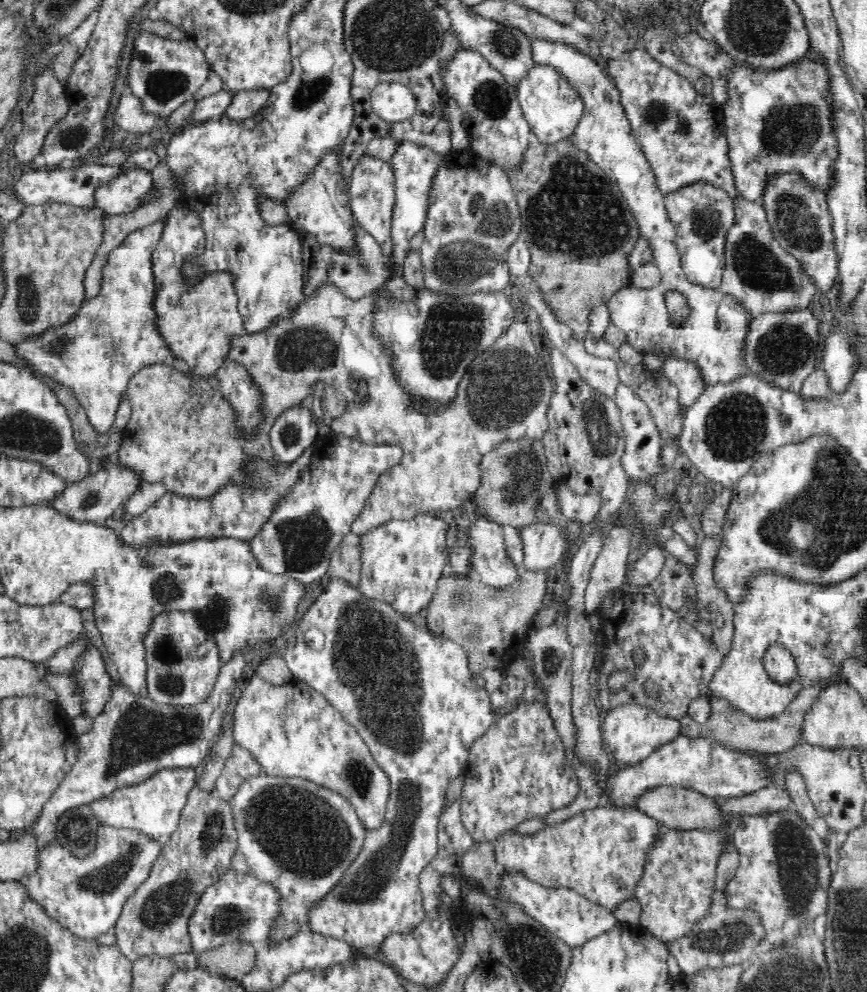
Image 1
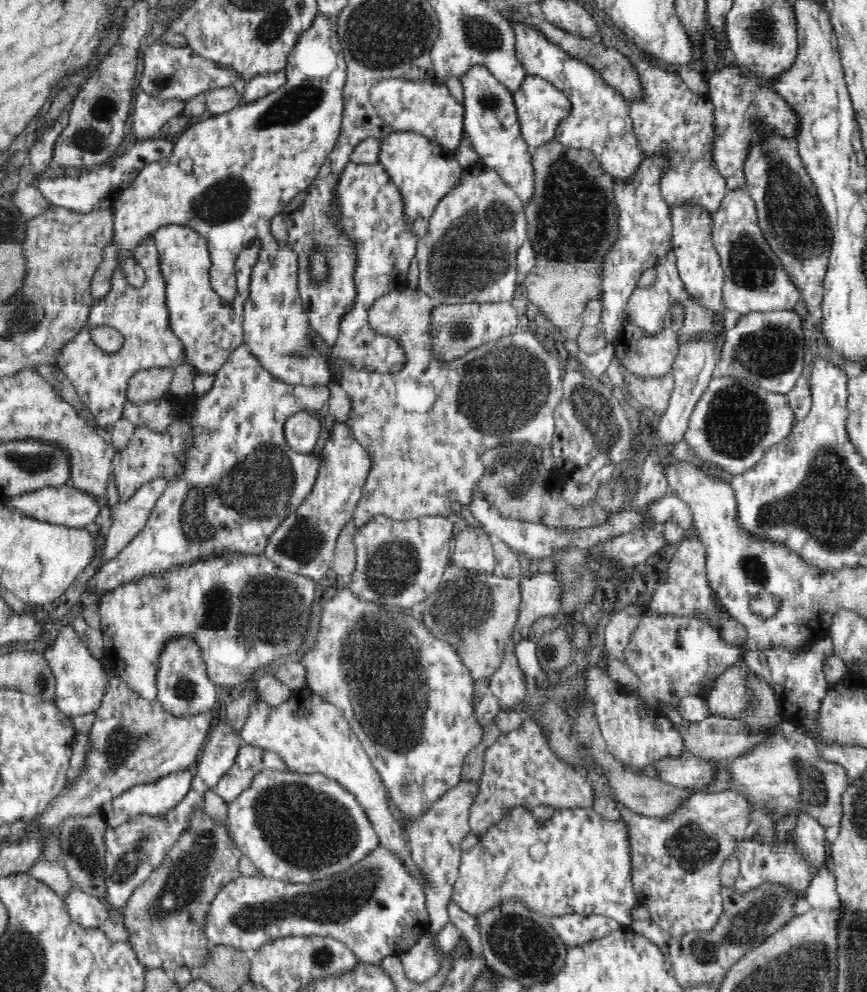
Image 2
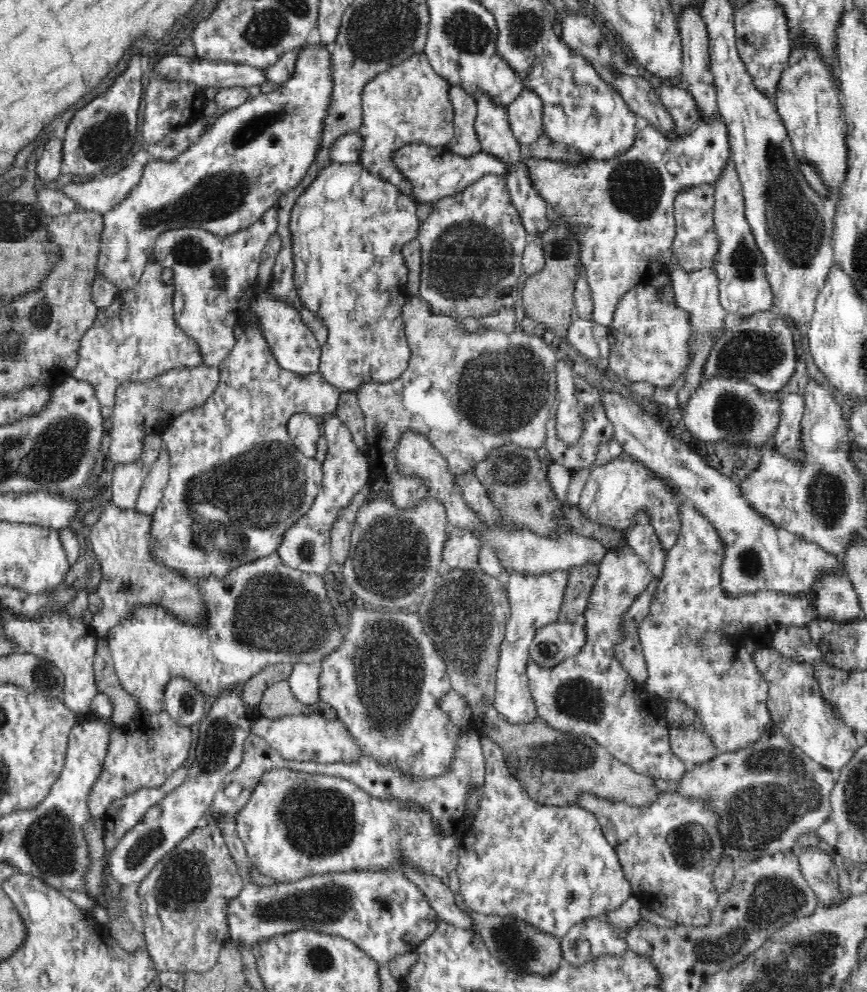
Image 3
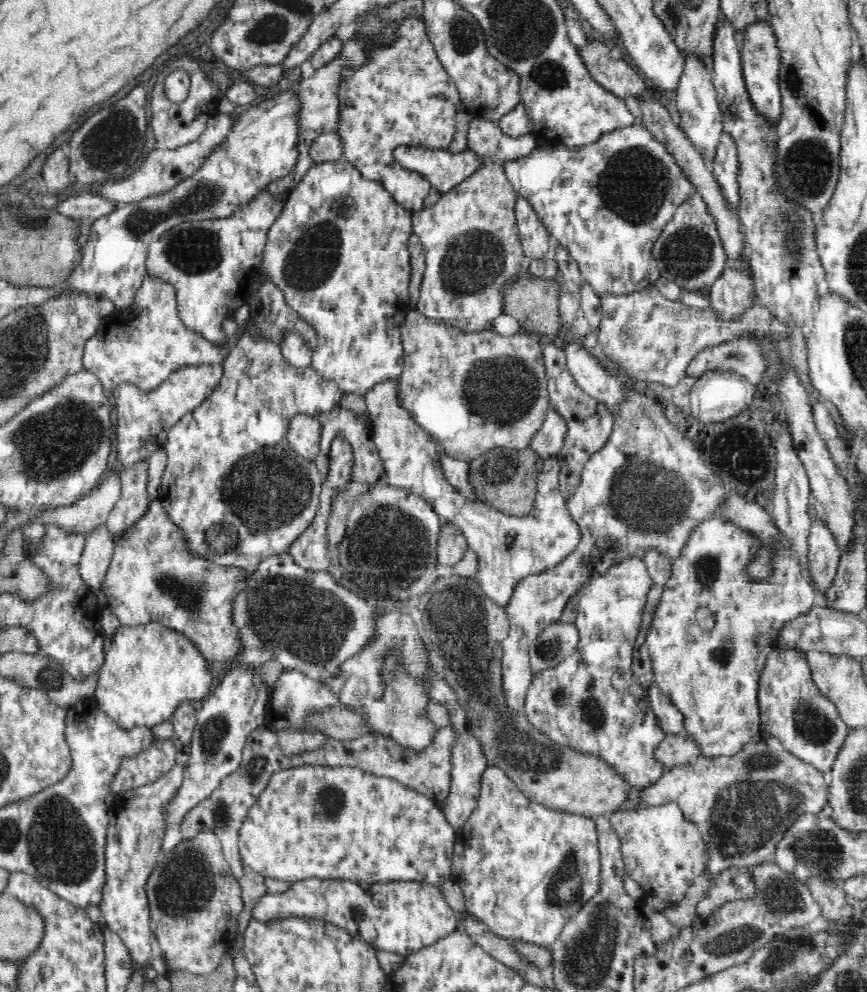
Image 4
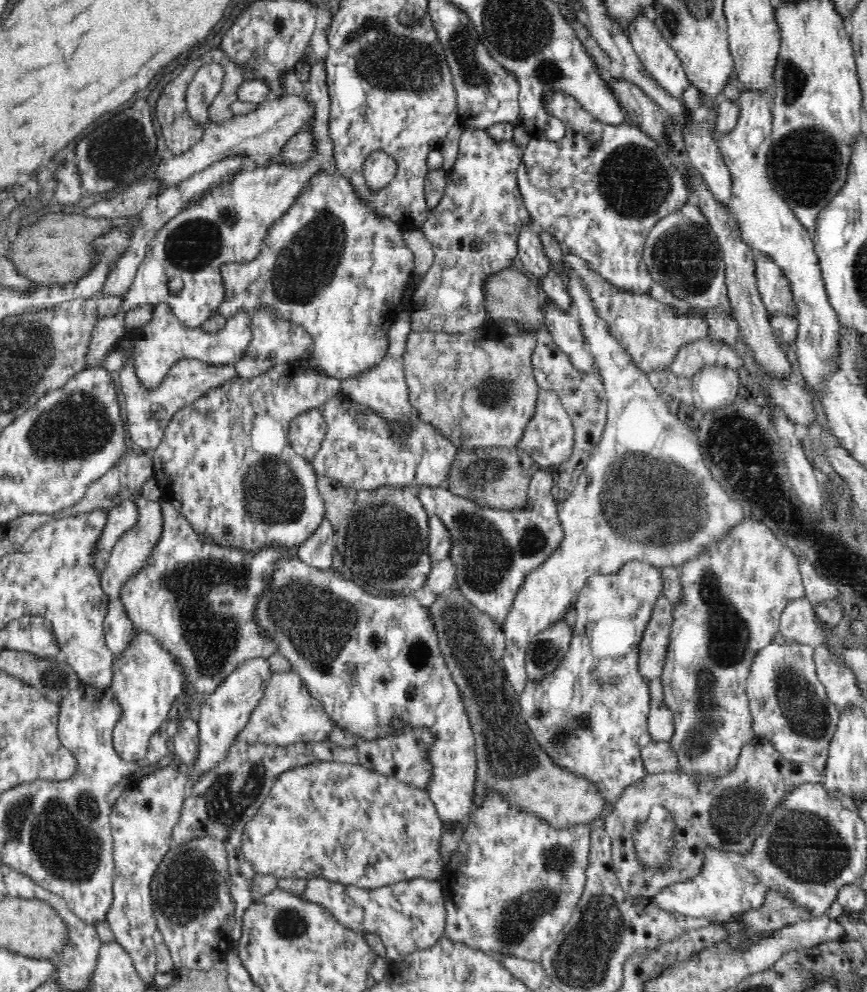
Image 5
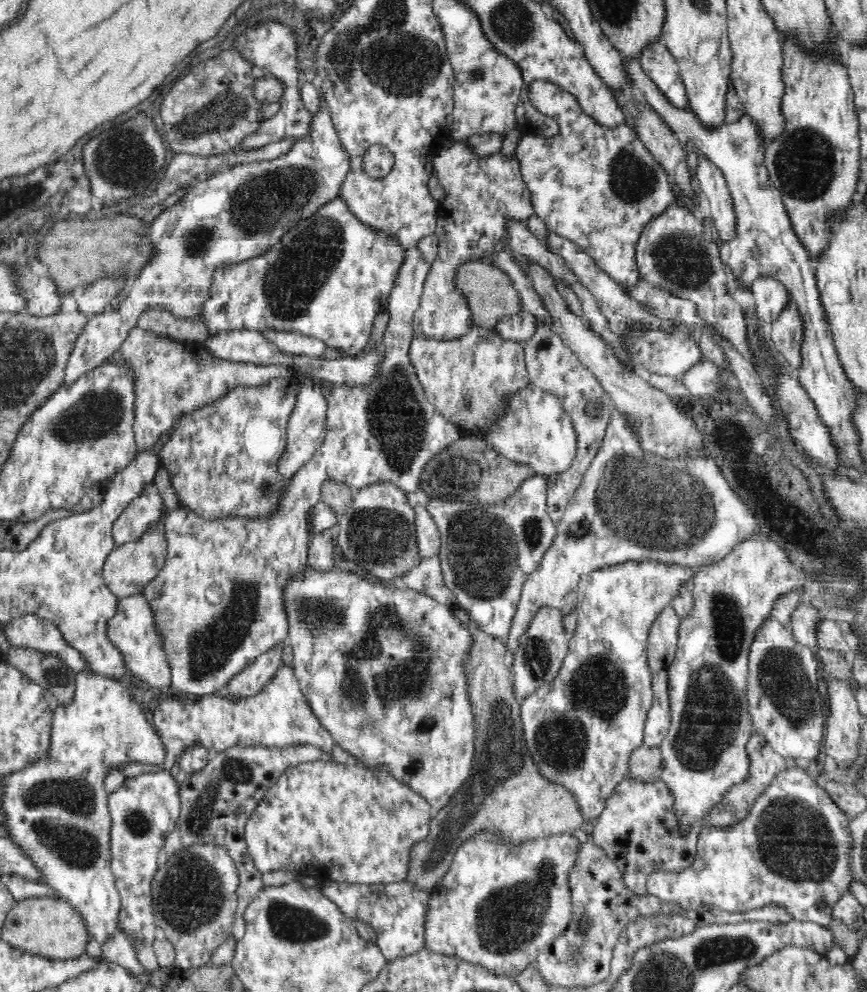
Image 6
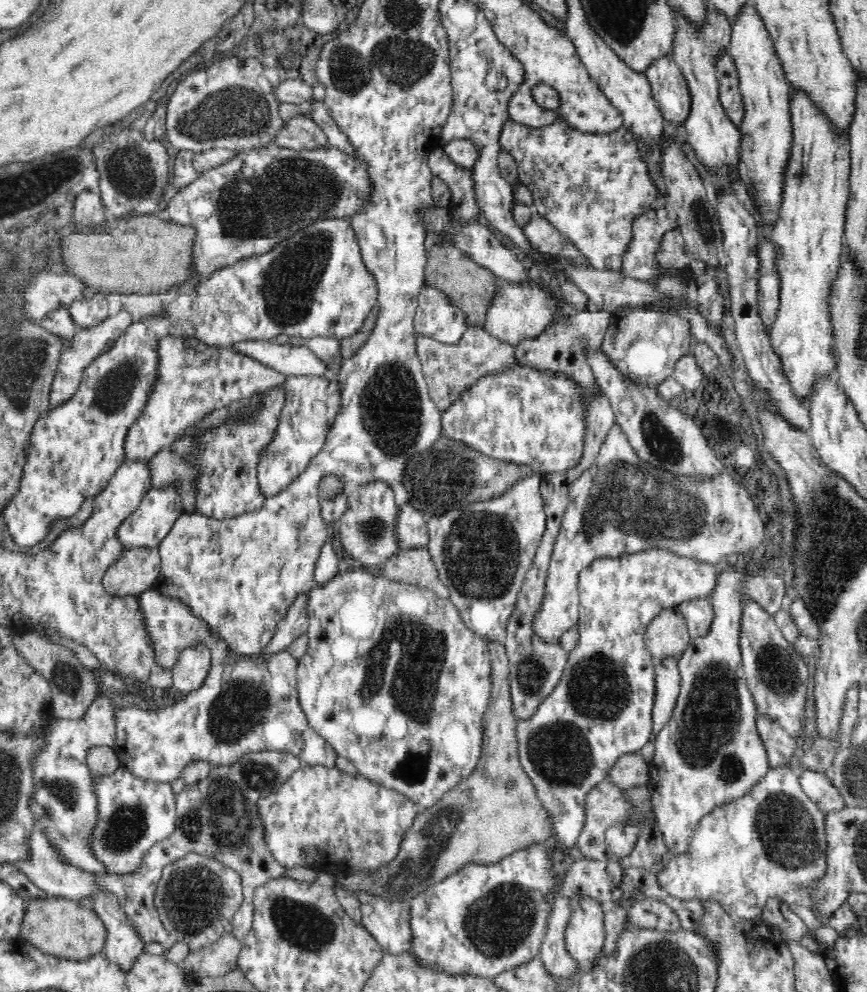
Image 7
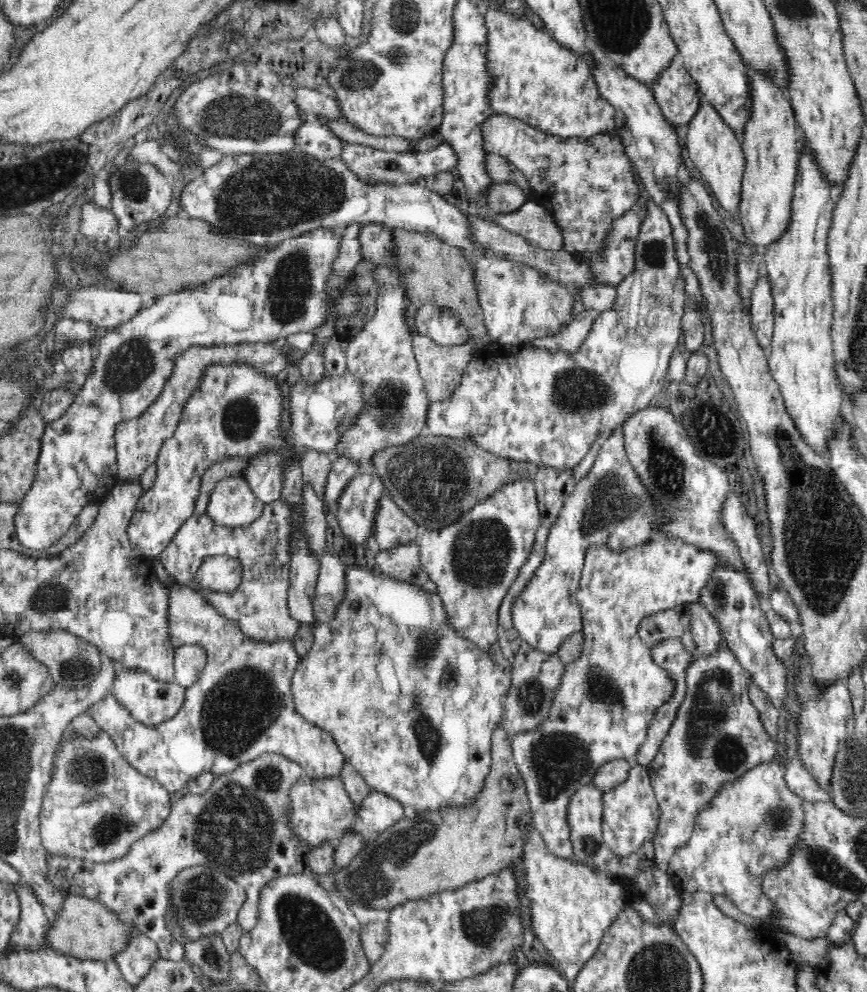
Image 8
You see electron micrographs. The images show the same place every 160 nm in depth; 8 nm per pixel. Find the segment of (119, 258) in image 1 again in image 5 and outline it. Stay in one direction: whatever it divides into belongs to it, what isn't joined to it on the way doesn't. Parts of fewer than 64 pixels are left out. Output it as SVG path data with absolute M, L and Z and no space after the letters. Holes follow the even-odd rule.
M160 302L151 307L152 318L141 327L127 328L116 346L108 349L104 358L100 360L100 367L112 376L122 372L126 368L129 359L132 360L133 374L139 380L139 384L146 390L156 390L164 378L168 376L168 370L181 361L194 361L206 363L206 365L234 365L242 356L246 345L251 339L251 314L246 307L229 319L228 324L222 330L215 333L207 333L200 329L193 329L184 325L173 312L168 302ZM127 340L129 347L122 347L121 342Z

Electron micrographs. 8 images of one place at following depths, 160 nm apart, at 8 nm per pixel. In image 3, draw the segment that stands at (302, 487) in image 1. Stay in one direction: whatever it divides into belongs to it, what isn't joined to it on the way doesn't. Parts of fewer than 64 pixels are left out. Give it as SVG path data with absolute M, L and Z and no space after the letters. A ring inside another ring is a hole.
M336 416L324 424L324 437L328 441L328 450L322 462L323 481L318 494L311 502L310 508L282 535L276 550L284 566L304 573L325 576L328 571L331 555L330 530L342 510L349 506L354 496L366 487L369 482L369 466L364 450L354 444L350 429Z

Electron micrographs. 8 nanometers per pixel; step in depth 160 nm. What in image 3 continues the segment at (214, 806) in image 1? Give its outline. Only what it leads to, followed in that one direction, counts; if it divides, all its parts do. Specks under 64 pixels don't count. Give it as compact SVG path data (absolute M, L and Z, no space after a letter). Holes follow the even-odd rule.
M208 824L204 828L194 829L187 838L184 838L178 846L175 846L158 864L155 866L155 870L148 873L148 876L142 880L138 886L138 898L141 900L140 904L140 918L144 920L144 934L145 940L145 950L147 951L147 956L151 958L154 963L155 969L158 972L175 972L177 974L185 974L189 971L203 971L210 970L211 966L218 960L218 954L221 953L222 945L229 943L227 938L227 926L225 921L226 916L226 904L228 904L229 898L234 898L239 890L242 890L242 885L244 880L242 874L240 874L240 869L236 865L236 861L232 858L229 848L221 836L221 830L218 829L215 824Z

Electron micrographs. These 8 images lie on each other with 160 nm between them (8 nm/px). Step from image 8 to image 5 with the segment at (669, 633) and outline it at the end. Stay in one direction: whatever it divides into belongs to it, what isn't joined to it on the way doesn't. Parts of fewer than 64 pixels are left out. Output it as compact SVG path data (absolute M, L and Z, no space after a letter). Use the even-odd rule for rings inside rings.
M664 595L658 596L639 644L638 670L648 681L661 676L673 619L672 606L673 604Z

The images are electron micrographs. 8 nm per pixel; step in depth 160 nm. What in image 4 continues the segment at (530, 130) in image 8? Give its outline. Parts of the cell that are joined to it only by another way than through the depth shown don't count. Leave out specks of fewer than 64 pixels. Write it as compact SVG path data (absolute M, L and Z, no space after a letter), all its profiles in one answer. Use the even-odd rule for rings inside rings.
M642 124L626 126L612 134L606 134L596 144L582 146L582 148L568 148L562 144L552 144L545 148L534 148L528 156L519 159L504 159L501 162L503 173L508 177L510 184L516 189L517 194L528 199L536 213L540 215L548 232L552 234L562 247L566 247L570 256L578 263L585 283L590 285L592 291L598 297L607 295L619 296L638 292L644 288L652 287L660 277L658 263L654 259L654 246L659 240L659 236L664 228L668 226L671 218L674 216L676 209L680 207L687 199L697 192L696 185L688 179L684 169L676 163L676 159L668 152L668 149L656 140L656 137Z

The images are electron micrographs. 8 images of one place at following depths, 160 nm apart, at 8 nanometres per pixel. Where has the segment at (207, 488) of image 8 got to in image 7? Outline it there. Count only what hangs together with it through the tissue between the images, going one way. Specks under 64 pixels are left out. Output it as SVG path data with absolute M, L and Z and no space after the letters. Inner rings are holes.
M168 448L156 453L149 460L151 484L156 488L173 488L181 498L184 513L195 512L193 480L197 470Z

